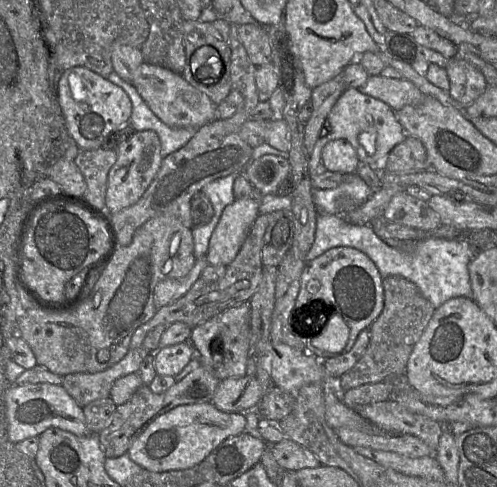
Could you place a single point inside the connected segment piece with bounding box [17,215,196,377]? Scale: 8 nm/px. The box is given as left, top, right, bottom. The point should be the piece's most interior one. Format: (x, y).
(93, 335)

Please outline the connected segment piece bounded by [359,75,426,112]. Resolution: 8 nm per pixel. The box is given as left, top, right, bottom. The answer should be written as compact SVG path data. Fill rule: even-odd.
M369 76L359 91L388 104L395 112L408 105L421 103L424 95L411 81Z

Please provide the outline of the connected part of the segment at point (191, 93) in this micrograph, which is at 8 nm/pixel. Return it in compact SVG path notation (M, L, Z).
M143 62L135 70L131 84L151 111L172 128L198 129L217 119L217 105L206 94L190 85L182 75L167 68Z

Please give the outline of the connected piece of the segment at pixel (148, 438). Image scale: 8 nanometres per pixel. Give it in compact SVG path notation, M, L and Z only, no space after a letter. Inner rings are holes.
M211 402L180 405L154 420L133 441L127 453L149 471L188 469L204 461L227 438L245 432L246 423L245 413L224 412Z

